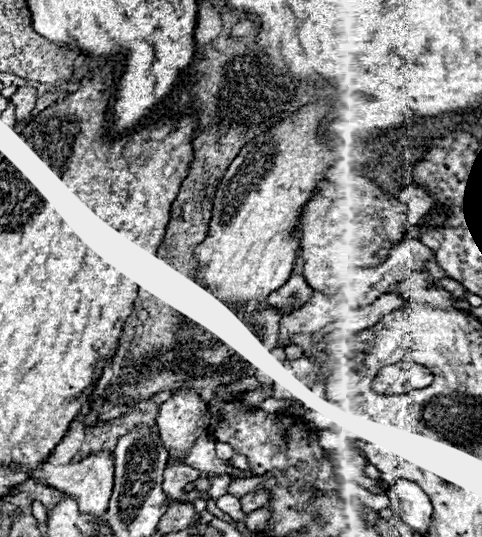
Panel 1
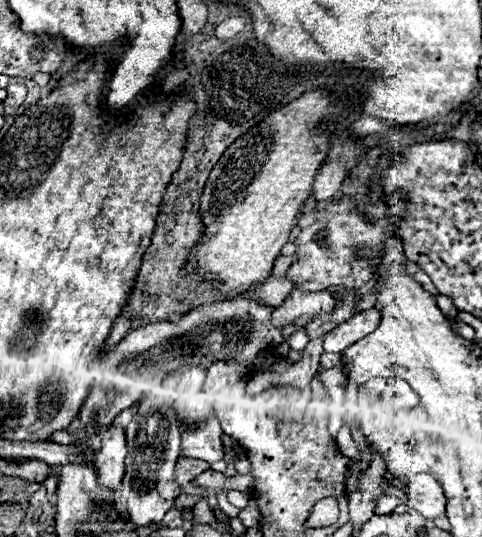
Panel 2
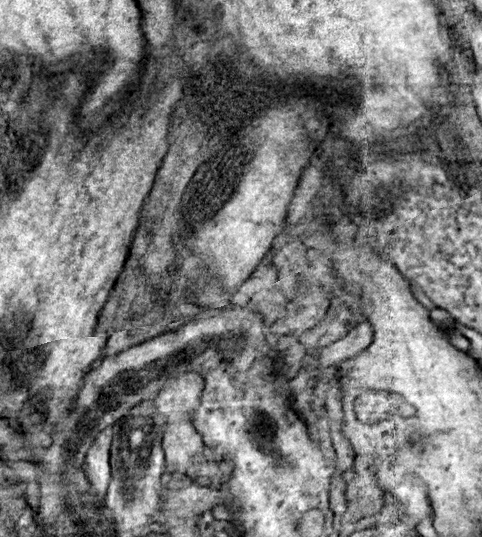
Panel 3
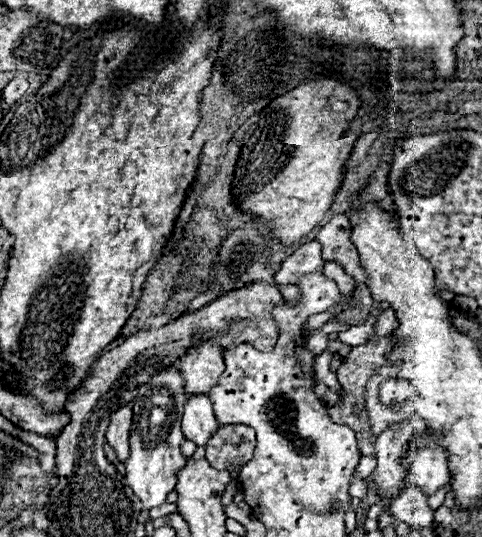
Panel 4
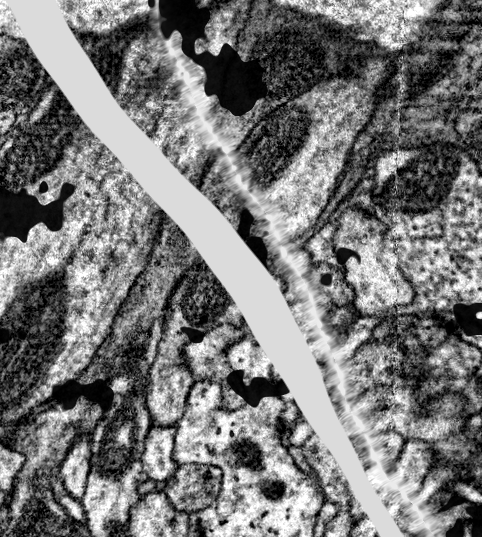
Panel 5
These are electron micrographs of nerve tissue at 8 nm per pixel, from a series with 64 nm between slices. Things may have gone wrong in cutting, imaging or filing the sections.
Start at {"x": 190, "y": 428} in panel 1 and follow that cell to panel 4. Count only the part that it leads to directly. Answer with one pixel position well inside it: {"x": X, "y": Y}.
{"x": 201, "y": 369}

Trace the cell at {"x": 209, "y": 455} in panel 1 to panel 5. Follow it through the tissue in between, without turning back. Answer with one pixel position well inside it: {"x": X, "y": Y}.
{"x": 158, "y": 449}

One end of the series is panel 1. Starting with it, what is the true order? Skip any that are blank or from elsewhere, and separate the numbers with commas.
1, 2, 3, 4, 5

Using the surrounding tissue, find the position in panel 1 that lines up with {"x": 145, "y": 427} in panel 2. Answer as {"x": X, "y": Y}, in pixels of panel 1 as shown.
{"x": 132, "y": 442}

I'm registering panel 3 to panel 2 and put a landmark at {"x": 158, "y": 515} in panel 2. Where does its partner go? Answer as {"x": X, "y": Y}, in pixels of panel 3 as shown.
{"x": 143, "y": 531}

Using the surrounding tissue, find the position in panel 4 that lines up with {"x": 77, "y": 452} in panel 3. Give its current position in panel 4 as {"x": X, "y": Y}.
{"x": 97, "y": 431}

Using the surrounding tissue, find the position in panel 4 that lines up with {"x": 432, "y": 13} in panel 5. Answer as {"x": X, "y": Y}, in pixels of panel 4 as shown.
{"x": 422, "y": 0}

